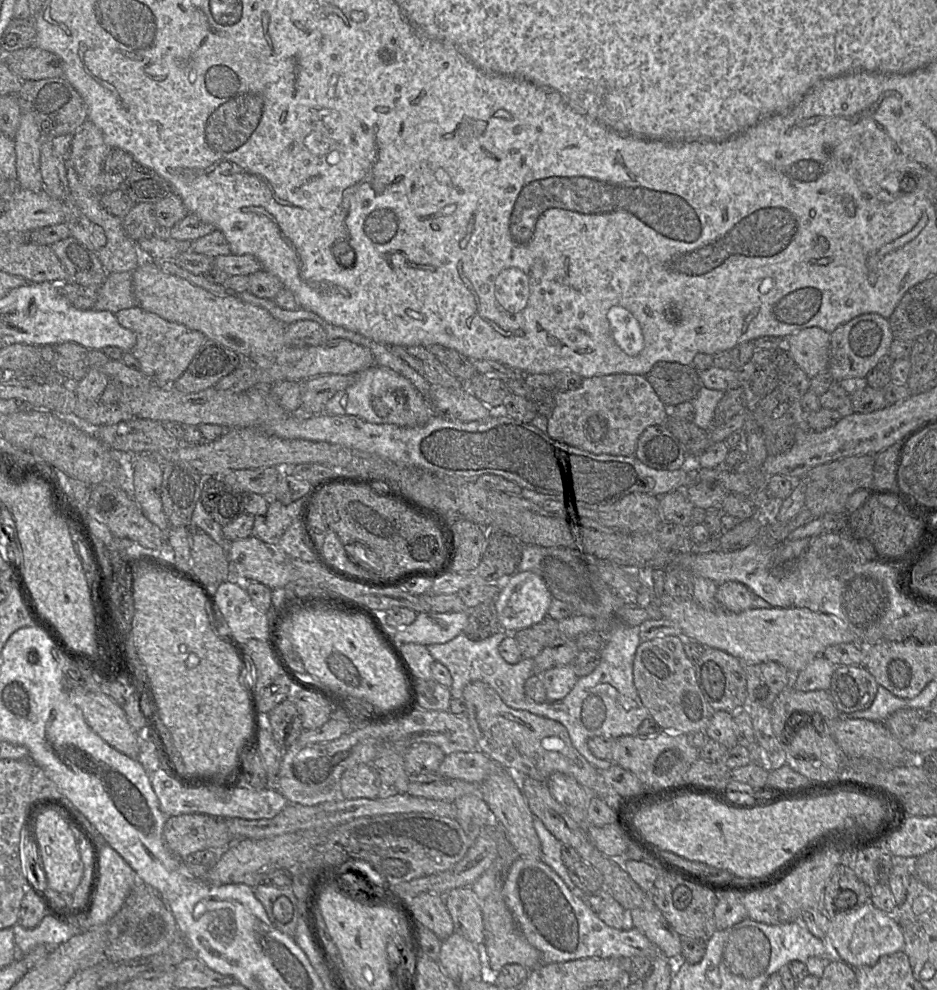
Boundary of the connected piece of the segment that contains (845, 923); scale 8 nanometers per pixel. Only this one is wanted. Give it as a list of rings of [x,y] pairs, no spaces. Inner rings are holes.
[[[866,903],[848,915],[830,918],[830,927],[823,940],[832,952],[854,969],[873,966],[885,955],[903,951],[903,932],[893,915],[884,913],[872,903]]]

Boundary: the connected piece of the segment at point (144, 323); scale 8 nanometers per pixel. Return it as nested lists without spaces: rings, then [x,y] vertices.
[[[137,306],[115,314],[119,324],[136,335],[136,344],[130,353],[140,363],[139,371],[150,377],[159,387],[170,387],[189,367],[206,336],[182,324],[170,322],[157,314]]]

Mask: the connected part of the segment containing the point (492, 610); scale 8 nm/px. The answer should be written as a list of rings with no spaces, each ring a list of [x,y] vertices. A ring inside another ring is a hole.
[[[494,600],[468,610],[468,624],[463,634],[472,641],[484,640],[502,631]]]

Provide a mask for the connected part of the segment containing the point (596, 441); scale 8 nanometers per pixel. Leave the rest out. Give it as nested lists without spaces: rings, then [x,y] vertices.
[[[612,374],[584,378],[579,388],[557,391],[553,396],[555,408],[548,418],[546,433],[554,440],[580,447],[594,454],[633,456],[638,439],[645,429],[664,424],[669,416],[669,408],[661,402],[645,375]]]

